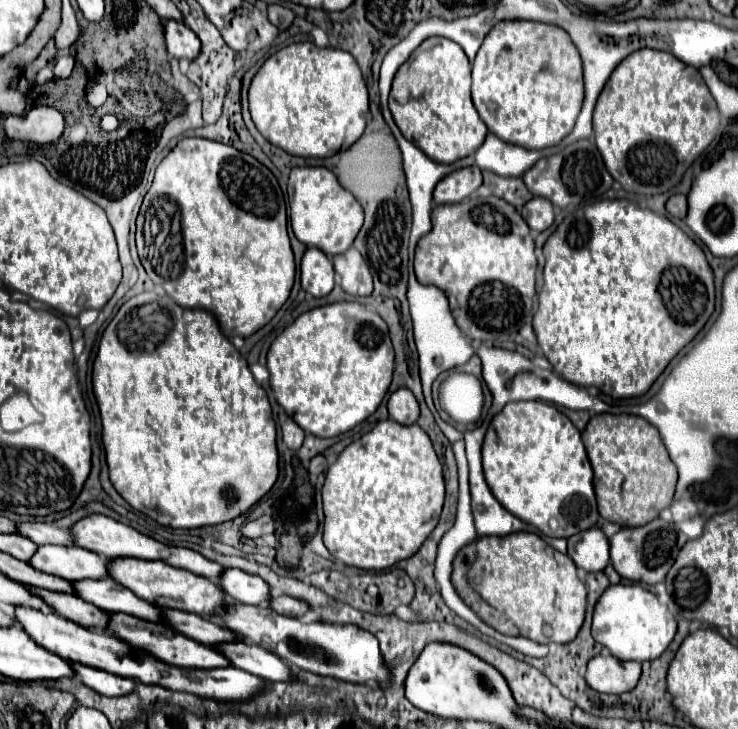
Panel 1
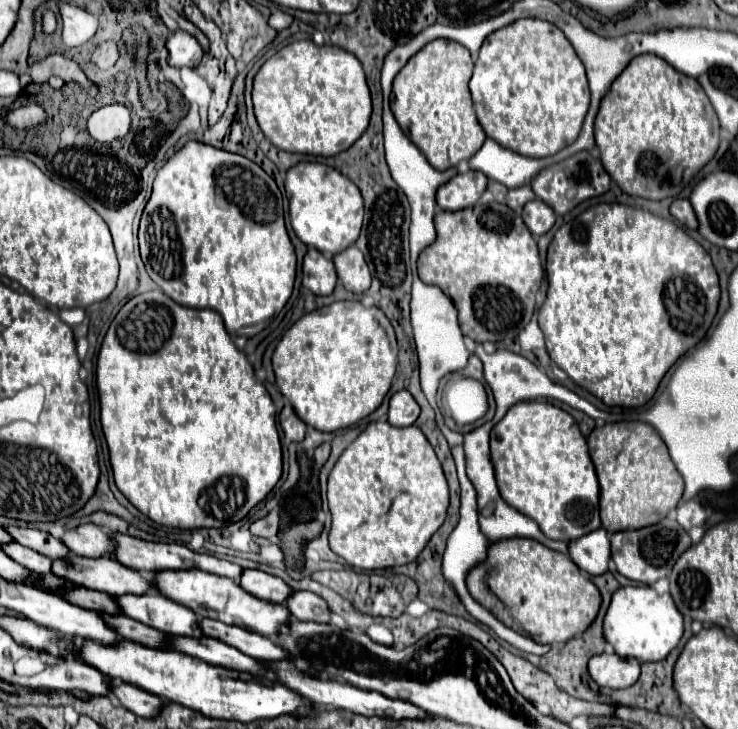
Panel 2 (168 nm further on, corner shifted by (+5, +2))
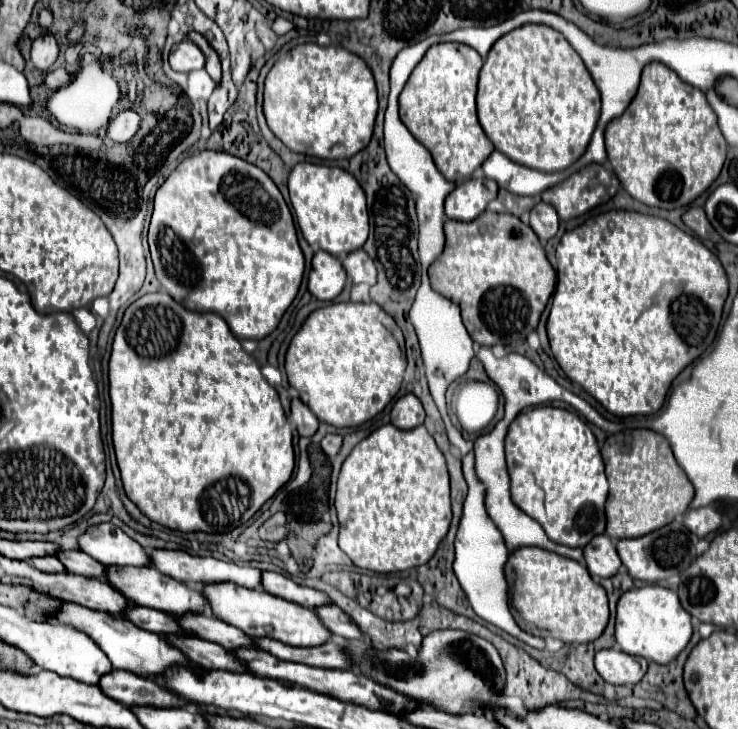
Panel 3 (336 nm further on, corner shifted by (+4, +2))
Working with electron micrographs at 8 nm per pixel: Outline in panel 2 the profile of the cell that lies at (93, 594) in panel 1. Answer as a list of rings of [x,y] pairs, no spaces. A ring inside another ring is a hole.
[[[153,592],[153,594],[143,594],[143,596],[121,596],[117,598],[121,610],[125,616],[139,620],[147,626],[153,626],[157,630],[163,630],[165,634],[171,636],[191,636],[191,638],[201,638],[201,628],[199,628],[199,618],[195,616],[193,610],[187,606],[181,606],[173,602],[171,598]]]

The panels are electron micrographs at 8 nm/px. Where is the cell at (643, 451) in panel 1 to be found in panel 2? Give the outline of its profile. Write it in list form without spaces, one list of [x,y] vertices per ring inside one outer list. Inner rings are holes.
[[[619,422],[595,428],[589,436],[589,454],[601,486],[601,522],[609,534],[661,522],[683,496],[683,478],[677,472],[665,442],[645,422]]]

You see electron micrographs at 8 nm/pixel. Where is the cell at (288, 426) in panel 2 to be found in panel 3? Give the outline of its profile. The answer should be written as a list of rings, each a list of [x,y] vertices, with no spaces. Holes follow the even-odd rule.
[[[294,398],[290,414],[292,414],[292,422],[300,436],[314,436],[314,432],[318,430],[318,418],[306,404],[302,404],[298,398]]]

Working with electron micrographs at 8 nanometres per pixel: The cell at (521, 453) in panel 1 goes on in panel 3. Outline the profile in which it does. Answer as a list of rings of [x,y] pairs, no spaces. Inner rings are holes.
[[[536,406],[528,412],[522,412],[512,420],[504,448],[512,484],[512,502],[528,516],[532,516],[536,522],[540,522],[550,540],[574,548],[584,548],[586,542],[590,542],[590,538],[604,532],[604,502],[608,496],[604,462],[592,430],[576,414],[554,406]]]

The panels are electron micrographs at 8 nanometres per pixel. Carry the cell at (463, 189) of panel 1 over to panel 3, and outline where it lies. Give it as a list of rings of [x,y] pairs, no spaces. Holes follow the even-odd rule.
[[[486,176],[482,178],[468,178],[460,186],[456,186],[444,202],[446,216],[462,222],[470,222],[478,218],[486,204],[496,198],[498,184]]]

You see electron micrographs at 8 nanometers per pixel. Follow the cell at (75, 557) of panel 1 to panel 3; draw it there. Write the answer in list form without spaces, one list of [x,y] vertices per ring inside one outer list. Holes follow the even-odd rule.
[[[108,566],[106,568],[106,576],[104,580],[118,590],[128,602],[134,602],[138,606],[150,606],[162,612],[170,612],[170,614],[184,614],[188,610],[192,612],[204,612],[206,608],[206,600],[202,596],[200,590],[192,590],[186,588],[184,584],[176,582],[174,578],[168,578],[164,574],[160,574],[158,570],[154,570],[154,566]]]

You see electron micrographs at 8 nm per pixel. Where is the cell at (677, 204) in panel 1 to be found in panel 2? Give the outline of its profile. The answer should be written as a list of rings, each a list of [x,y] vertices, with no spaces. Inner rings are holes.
[[[675,200],[671,204],[671,216],[675,216],[689,230],[697,230],[697,216],[695,216],[689,200]]]

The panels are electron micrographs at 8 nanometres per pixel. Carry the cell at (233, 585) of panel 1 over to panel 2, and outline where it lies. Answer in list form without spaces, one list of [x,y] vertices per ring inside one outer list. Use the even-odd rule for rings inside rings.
[[[245,570],[241,574],[241,582],[239,582],[249,594],[275,602],[275,604],[283,604],[291,594],[293,588],[287,586],[281,578],[271,576],[263,570]]]

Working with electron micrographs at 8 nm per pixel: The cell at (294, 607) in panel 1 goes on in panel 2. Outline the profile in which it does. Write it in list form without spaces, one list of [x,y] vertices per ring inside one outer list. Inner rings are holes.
[[[297,592],[293,594],[293,598],[287,600],[287,608],[291,610],[291,614],[297,620],[303,622],[323,622],[329,624],[331,618],[331,610],[329,606],[323,602],[323,598],[319,598],[313,592]]]

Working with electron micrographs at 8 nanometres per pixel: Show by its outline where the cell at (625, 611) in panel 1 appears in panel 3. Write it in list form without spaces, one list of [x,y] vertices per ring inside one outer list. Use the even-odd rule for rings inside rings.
[[[642,586],[624,592],[618,600],[616,612],[616,642],[622,652],[632,656],[642,656],[648,662],[666,664],[674,660],[692,636],[690,614],[680,606],[677,590],[668,590],[664,586]]]

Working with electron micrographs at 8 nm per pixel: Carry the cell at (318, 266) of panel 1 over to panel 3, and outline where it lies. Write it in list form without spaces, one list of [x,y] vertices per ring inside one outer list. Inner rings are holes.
[[[318,250],[312,258],[312,270],[308,274],[308,290],[320,300],[334,300],[344,288],[346,272],[338,258]]]

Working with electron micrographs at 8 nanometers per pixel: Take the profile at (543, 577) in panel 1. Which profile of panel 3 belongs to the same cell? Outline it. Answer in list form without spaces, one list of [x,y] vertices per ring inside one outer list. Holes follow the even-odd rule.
[[[516,548],[510,552],[505,567],[508,562],[514,564],[516,574],[512,604],[522,620],[566,644],[584,644],[602,634],[610,614],[608,598],[604,588],[590,578],[584,564],[542,548]]]

